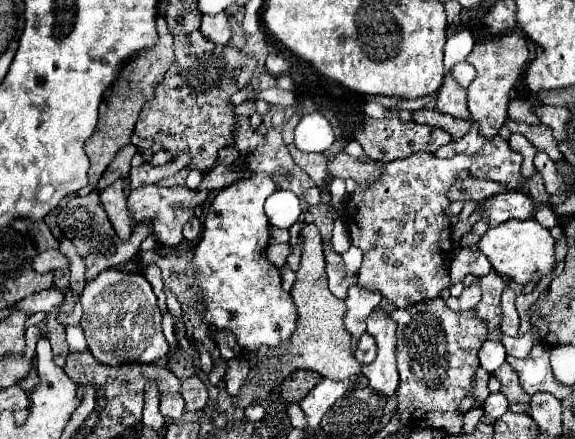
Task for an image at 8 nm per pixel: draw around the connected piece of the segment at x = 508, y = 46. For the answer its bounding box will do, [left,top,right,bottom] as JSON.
[467,34,529,138]

